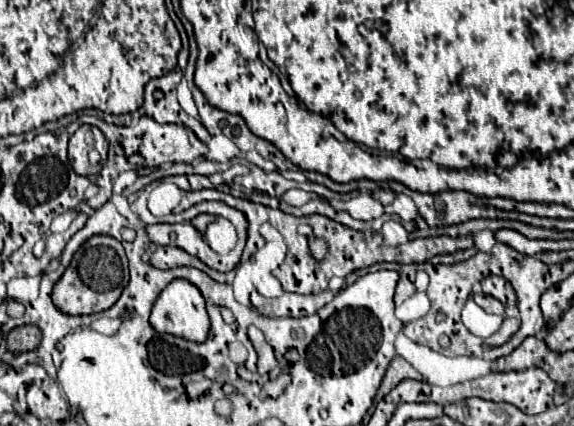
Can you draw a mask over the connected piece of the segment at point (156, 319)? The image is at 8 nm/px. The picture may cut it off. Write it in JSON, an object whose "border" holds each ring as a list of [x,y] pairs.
{"border":[[[175,279],[161,291],[151,309],[149,323],[157,333],[169,333],[195,343],[203,343],[209,335],[209,317],[205,311],[205,299],[203,295],[199,295],[199,289],[185,279]]]}

